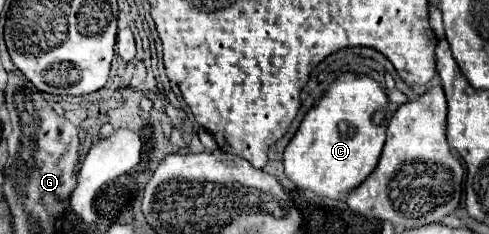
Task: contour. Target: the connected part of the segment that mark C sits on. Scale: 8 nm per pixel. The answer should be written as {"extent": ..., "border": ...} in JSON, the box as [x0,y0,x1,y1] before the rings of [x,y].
{"extent":[284,72,390,200],"border":[[[354,72],[340,74],[330,84],[328,92],[320,98],[318,104],[304,116],[300,128],[288,142],[284,150],[286,176],[302,190],[312,190],[314,194],[324,194],[328,198],[338,200],[340,194],[348,194],[376,168],[384,146],[384,130],[388,122],[390,122],[390,112],[388,112],[388,96],[384,88],[366,74],[354,74]]]}

